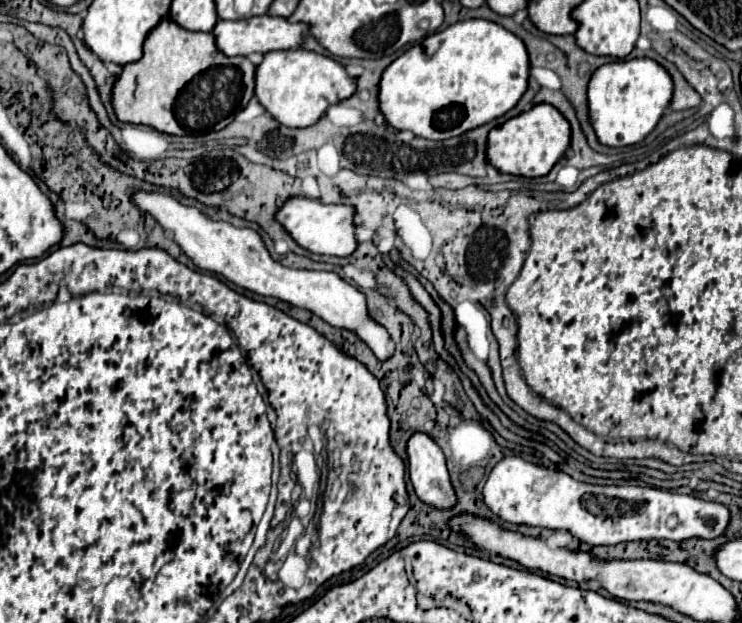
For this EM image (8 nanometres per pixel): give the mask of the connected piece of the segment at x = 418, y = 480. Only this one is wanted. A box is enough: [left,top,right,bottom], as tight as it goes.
[405,433,455,509]

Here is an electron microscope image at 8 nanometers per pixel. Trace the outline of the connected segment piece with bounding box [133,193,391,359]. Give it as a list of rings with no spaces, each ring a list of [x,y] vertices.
[[[137,193],[133,197],[135,205],[141,211],[151,213],[163,229],[173,231],[173,239],[185,251],[185,255],[199,267],[217,275],[223,275],[227,281],[249,289],[259,295],[277,297],[289,305],[307,309],[319,315],[333,327],[355,331],[379,359],[387,359],[391,355],[387,331],[381,325],[375,325],[367,313],[365,295],[357,291],[353,285],[343,281],[337,273],[329,271],[303,271],[291,269],[271,259],[265,249],[261,237],[253,229],[237,229],[225,221],[211,221],[195,207],[185,207],[169,195],[163,193]]]

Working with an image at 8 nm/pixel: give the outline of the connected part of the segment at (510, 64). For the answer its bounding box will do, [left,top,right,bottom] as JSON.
[379,19,529,139]

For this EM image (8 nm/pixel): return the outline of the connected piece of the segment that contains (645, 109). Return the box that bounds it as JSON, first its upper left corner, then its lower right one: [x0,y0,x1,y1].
[587,59,673,147]

